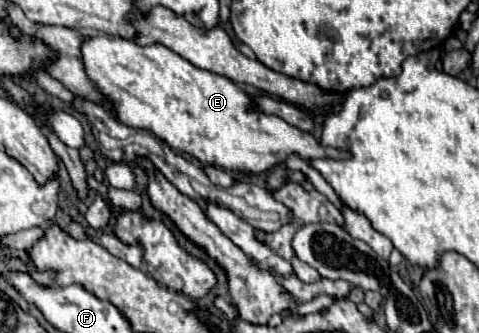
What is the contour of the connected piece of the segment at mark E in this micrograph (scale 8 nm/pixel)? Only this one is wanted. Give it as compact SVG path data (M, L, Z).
M94 35L86 39L86 43L82 45L82 55L84 55L84 67L88 77L98 85L98 89L104 95L112 99L118 111L118 119L124 125L136 127L136 129L148 129L156 137L166 141L174 151L188 153L204 165L214 165L218 169L232 171L232 173L246 171L246 173L260 175L286 163L288 157L294 153L304 161L324 159L324 157L332 157L332 159L350 157L348 151L324 147L320 145L318 139L314 139L314 135L288 125L284 119L276 115L266 115L258 111L256 101L234 81L194 67L190 61L186 61L184 57L180 57L178 53L174 53L164 45L154 43L148 47L140 47L138 43L122 37L110 39L106 35Z

